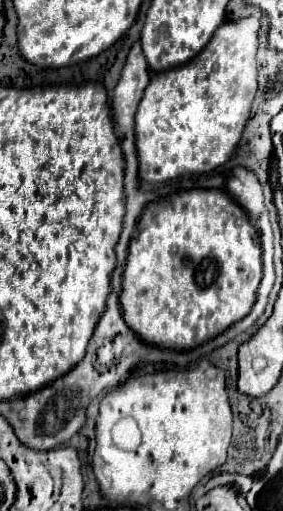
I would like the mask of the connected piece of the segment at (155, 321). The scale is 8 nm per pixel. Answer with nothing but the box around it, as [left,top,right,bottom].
[119,188,261,350]

